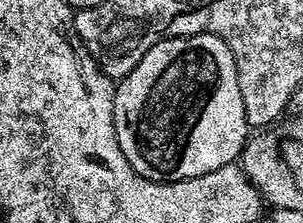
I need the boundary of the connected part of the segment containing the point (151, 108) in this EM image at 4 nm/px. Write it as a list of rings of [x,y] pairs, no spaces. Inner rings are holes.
[[[193,34],[187,38],[159,40],[117,83],[114,91],[114,123],[120,148],[140,176],[153,182],[179,182],[204,176],[237,163],[238,153],[246,142],[246,113],[240,100],[240,84],[232,52],[214,34]]]

